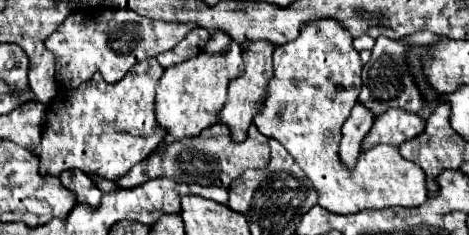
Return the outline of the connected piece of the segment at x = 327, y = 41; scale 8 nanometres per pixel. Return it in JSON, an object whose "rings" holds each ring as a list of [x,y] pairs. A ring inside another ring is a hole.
{"rings":[[[316,21],[314,25],[306,25],[306,29],[302,29],[302,33],[294,41],[274,49],[274,77],[266,87],[266,99],[262,103],[260,113],[254,115],[254,123],[260,129],[260,133],[278,139],[294,157],[294,161],[312,181],[318,193],[320,207],[340,215],[350,215],[362,209],[386,209],[396,205],[418,207],[422,205],[422,201],[428,199],[426,175],[418,165],[404,159],[398,153],[398,147],[374,145],[360,153],[354,167],[344,165],[338,155],[342,123],[348,119],[350,109],[358,101],[358,89],[362,85],[360,73],[360,55],[352,47],[352,37],[346,33],[346,29],[342,29],[342,25],[336,25],[336,21]]]}

